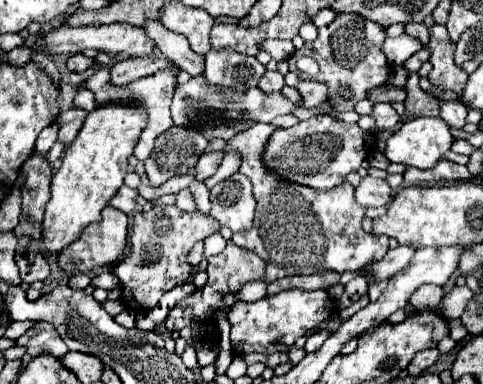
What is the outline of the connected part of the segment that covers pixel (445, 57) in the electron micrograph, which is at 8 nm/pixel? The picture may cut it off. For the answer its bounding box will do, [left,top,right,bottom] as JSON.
[425,25,467,95]

